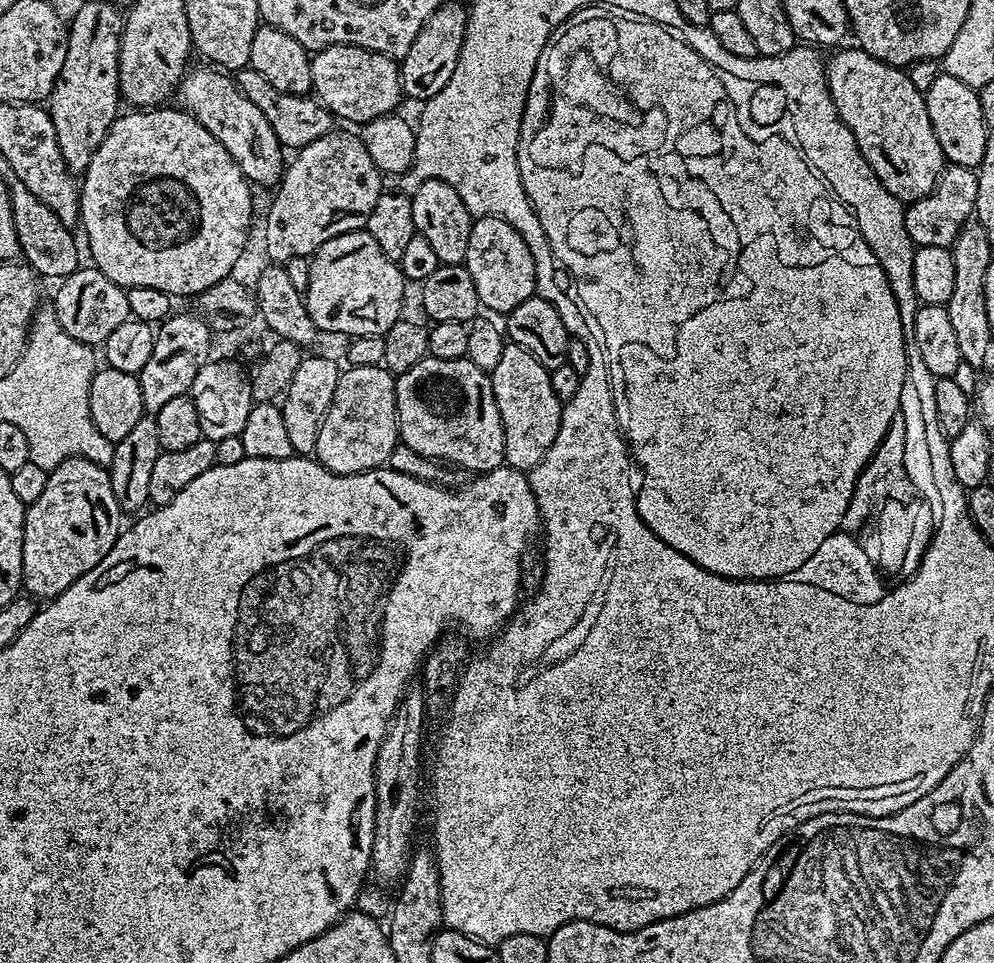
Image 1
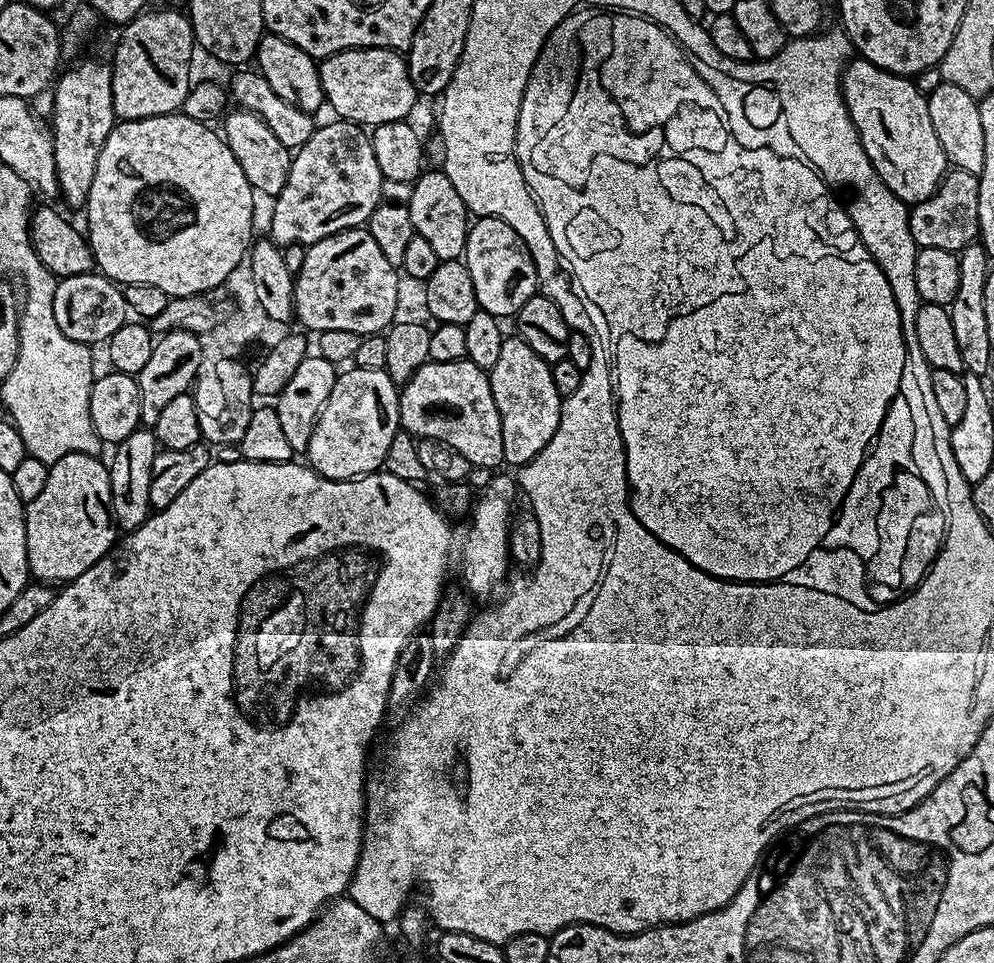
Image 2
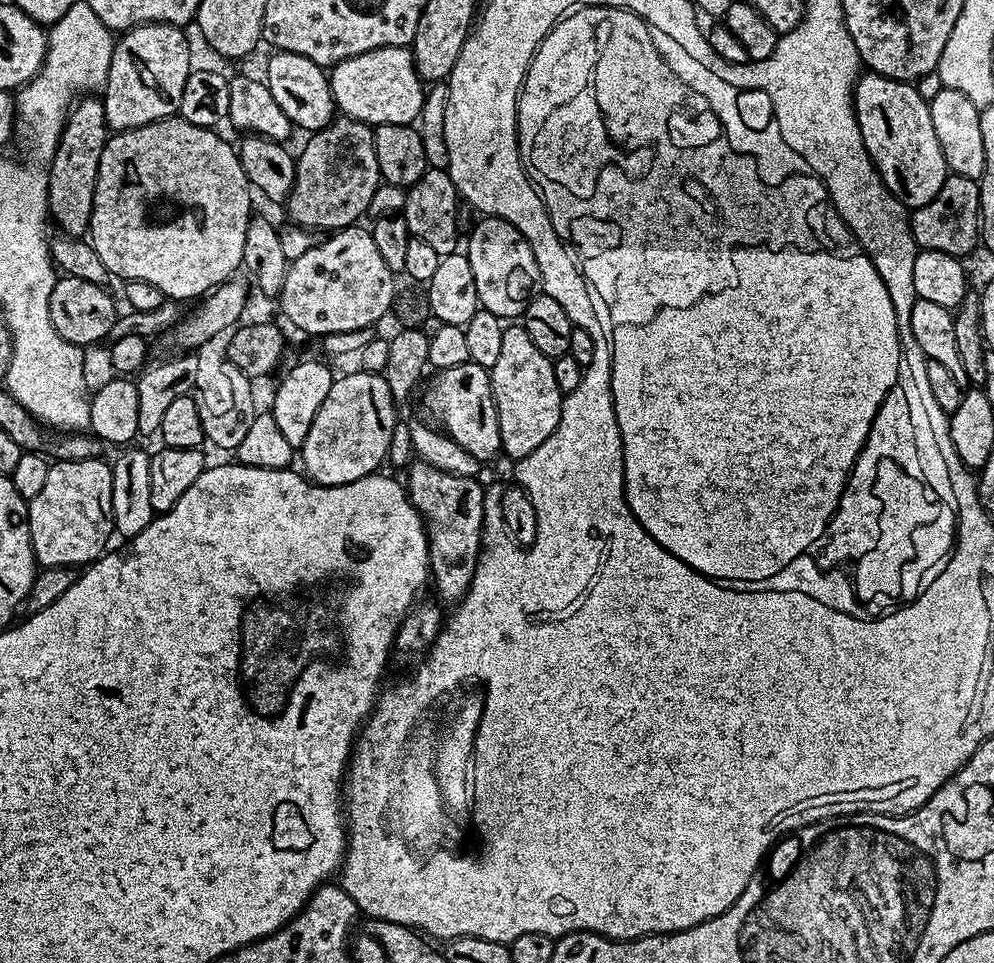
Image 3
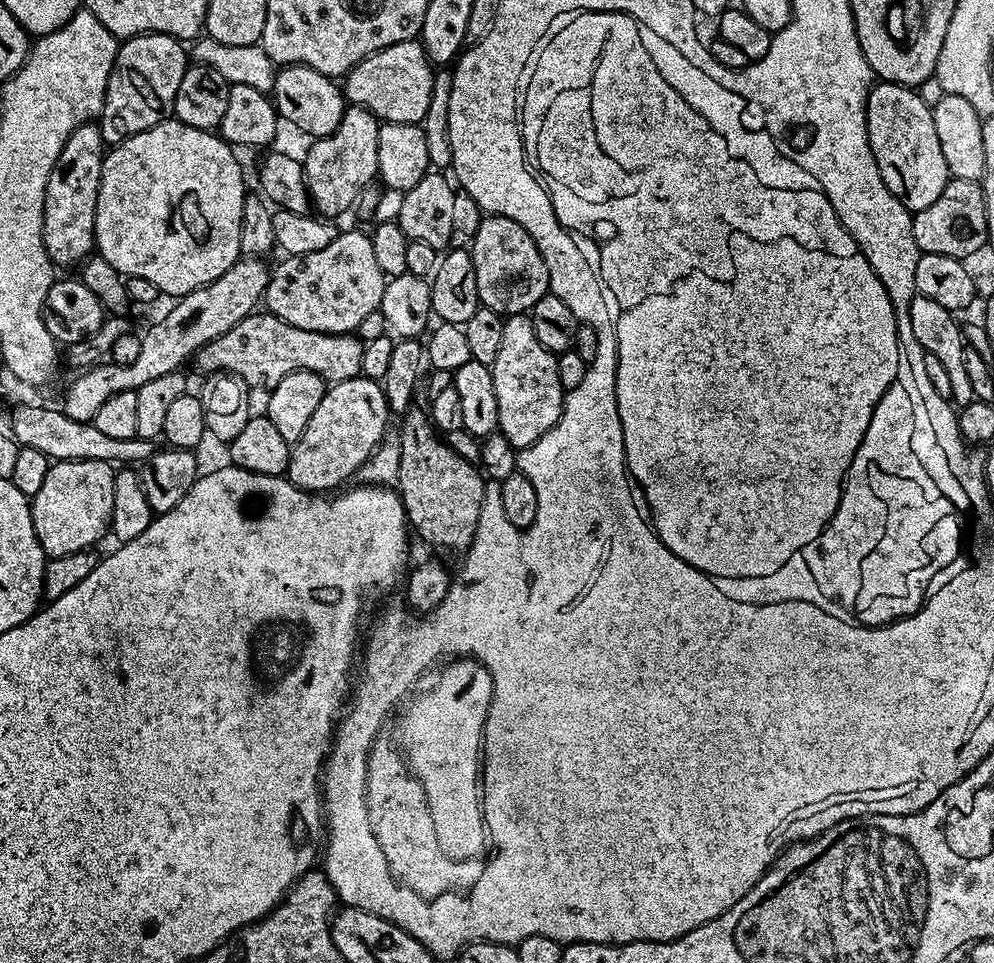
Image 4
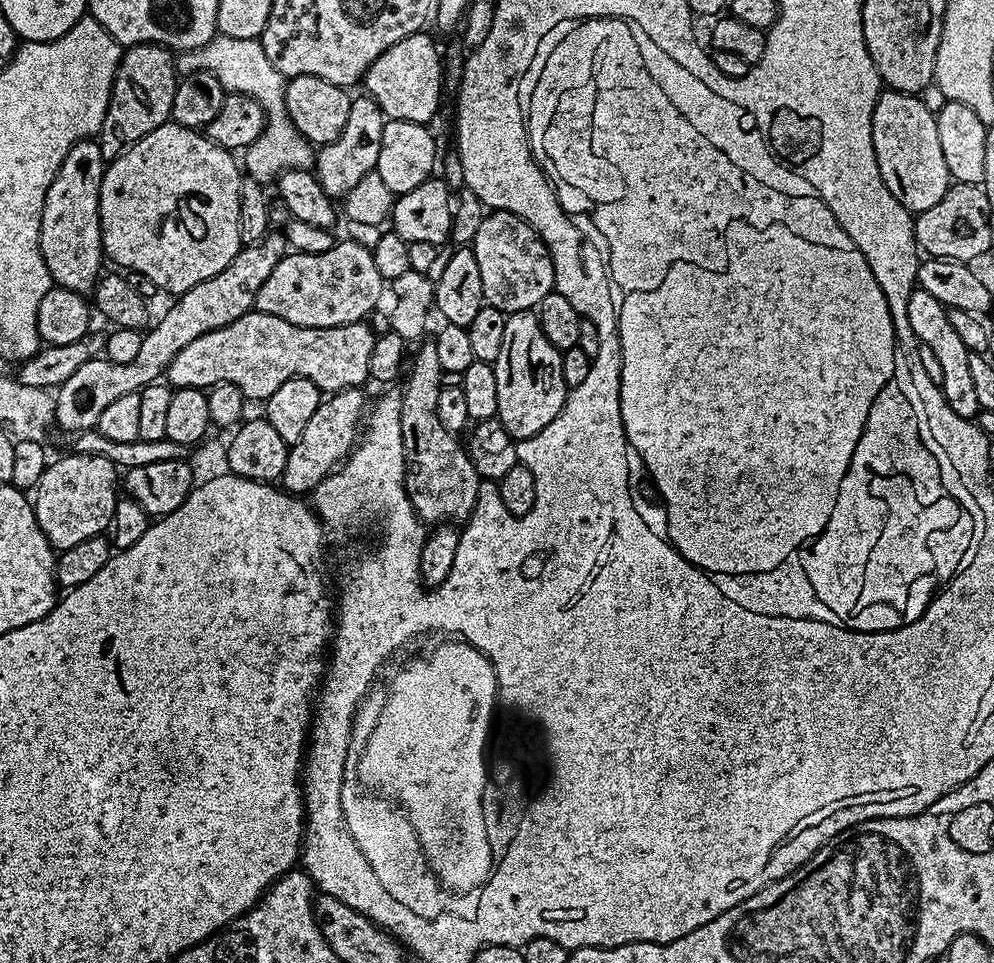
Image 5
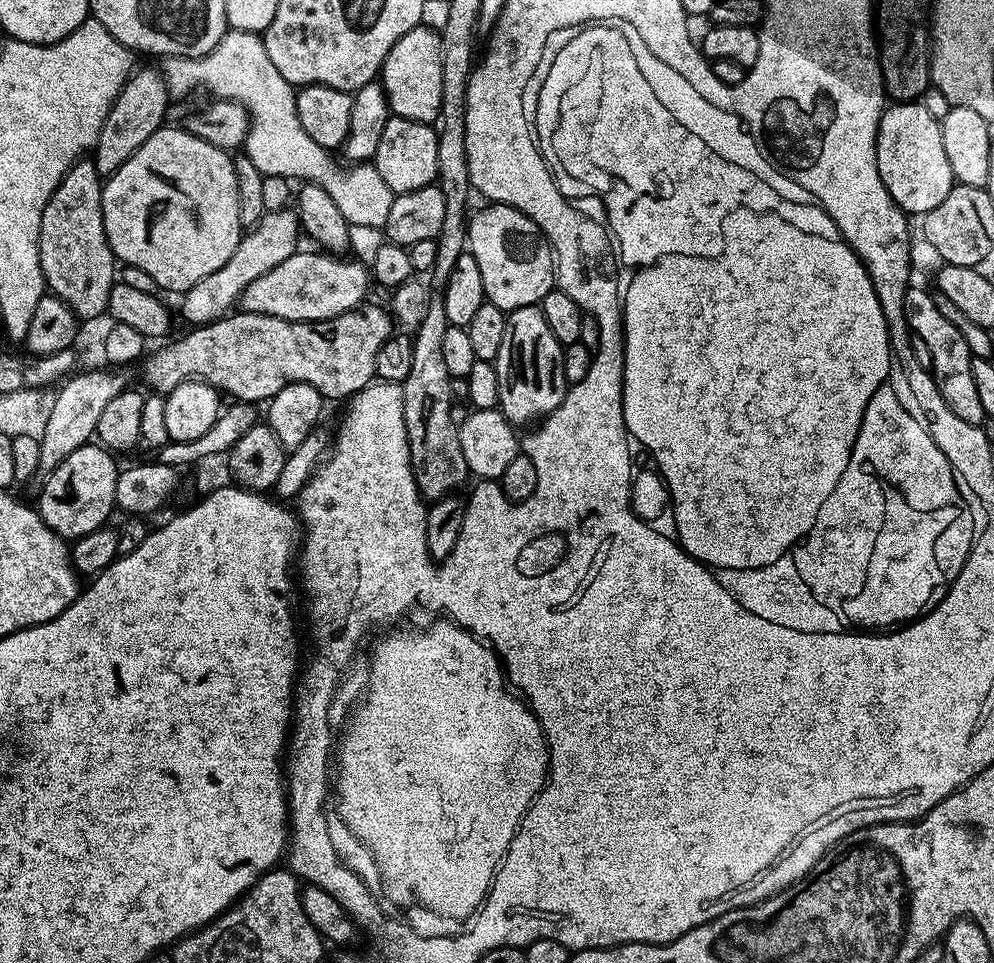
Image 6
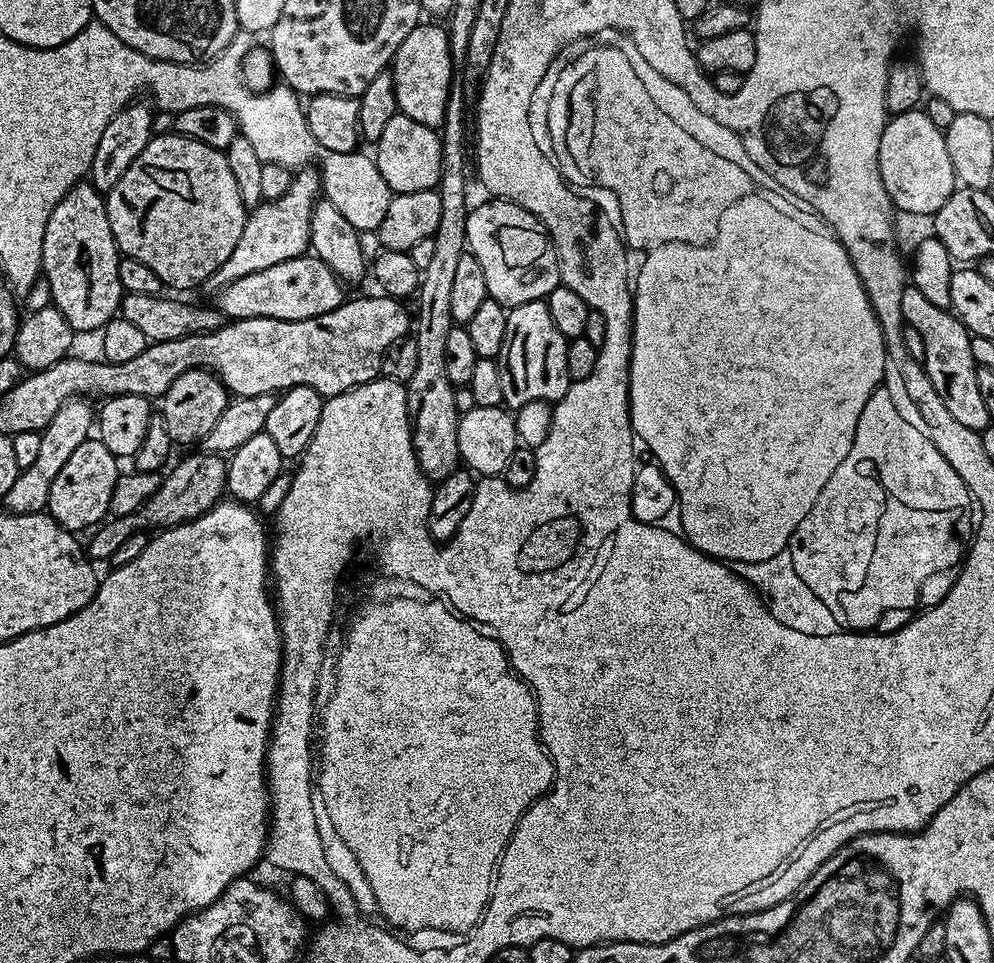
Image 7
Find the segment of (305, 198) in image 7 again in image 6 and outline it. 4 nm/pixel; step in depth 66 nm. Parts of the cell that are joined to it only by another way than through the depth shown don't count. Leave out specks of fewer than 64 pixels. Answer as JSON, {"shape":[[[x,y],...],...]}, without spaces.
{"shape":[[[291,207],[280,209],[277,212],[265,211],[264,217],[258,221],[255,228],[245,231],[241,235],[238,246],[234,250],[234,254],[230,254],[226,266],[222,266],[222,270],[214,270],[214,274],[206,274],[206,278],[202,278],[202,282],[194,282],[194,286],[190,286],[190,290],[183,293],[181,300],[184,301],[180,304],[180,312],[189,320],[187,323],[192,326],[212,324],[215,320],[221,320],[224,315],[231,313],[241,294],[246,290],[246,286],[250,286],[250,282],[254,282],[254,278],[266,274],[266,270],[274,270],[274,266],[278,266],[278,262],[286,262],[286,258],[293,256],[298,250],[299,244],[296,243],[299,240],[302,240],[300,217]]]}

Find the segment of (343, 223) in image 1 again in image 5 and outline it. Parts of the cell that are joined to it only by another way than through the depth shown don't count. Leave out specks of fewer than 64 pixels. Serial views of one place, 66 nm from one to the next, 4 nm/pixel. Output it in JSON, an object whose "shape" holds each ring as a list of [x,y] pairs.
{"shape":[[[367,94],[357,95],[350,106],[350,118],[346,118],[346,127],[333,144],[325,144],[315,153],[314,171],[322,190],[333,198],[347,197],[354,186],[366,178],[366,174],[376,171],[378,149],[382,147],[382,130],[385,122],[384,111]]]}

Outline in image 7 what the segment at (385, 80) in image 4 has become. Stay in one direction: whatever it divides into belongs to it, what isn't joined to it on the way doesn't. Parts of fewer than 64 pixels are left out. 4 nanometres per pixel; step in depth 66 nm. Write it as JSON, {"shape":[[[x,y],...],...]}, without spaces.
{"shape":[[[428,23],[432,24],[417,24],[414,30],[410,30],[410,34],[406,34],[406,38],[402,38],[402,46],[398,46],[390,71],[394,78],[399,115],[414,118],[414,122],[422,122],[422,126],[439,129],[444,122],[450,86],[454,82],[454,65],[447,31],[441,25],[440,28],[436,25],[439,23]]]}

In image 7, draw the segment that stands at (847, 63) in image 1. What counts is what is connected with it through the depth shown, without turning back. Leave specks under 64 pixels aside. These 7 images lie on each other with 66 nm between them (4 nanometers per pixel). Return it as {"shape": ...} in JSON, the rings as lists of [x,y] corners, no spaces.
{"shape":[[[924,110],[903,112],[897,116],[892,116],[891,119],[885,123],[882,134],[880,135],[880,141],[878,142],[878,170],[882,174],[882,182],[886,186],[886,194],[892,200],[893,205],[895,205],[899,211],[901,208],[902,211],[909,212],[912,216],[925,216],[925,218],[931,217],[942,206],[942,202],[946,202],[946,198],[950,198],[950,194],[955,192],[958,187],[956,175],[950,166],[950,154],[946,154],[946,142],[944,141],[943,131],[938,126],[934,126],[934,122],[930,122],[928,113]]]}

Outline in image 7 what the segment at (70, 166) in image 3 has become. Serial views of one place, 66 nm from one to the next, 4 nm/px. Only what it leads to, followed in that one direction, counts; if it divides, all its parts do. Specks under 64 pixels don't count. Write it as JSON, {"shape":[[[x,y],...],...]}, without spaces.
{"shape":[[[81,182],[69,190],[60,199],[58,206],[46,222],[46,234],[42,242],[43,279],[48,279],[48,292],[52,295],[51,303],[70,322],[73,333],[99,333],[104,325],[109,324],[119,313],[120,301],[125,295],[123,286],[118,282],[118,266],[122,253],[116,247],[116,239],[110,230],[110,218],[105,197],[90,182]]]}

